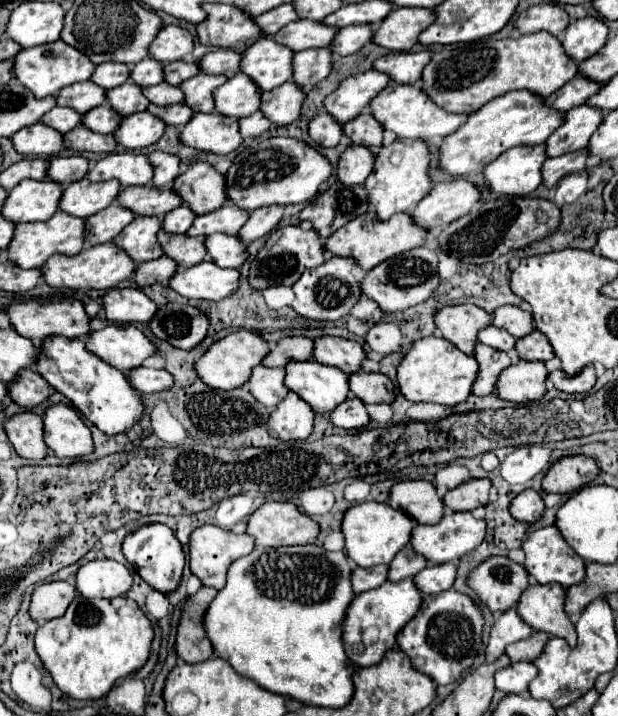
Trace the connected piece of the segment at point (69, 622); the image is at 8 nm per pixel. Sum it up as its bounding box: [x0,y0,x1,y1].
[36,596,154,700]

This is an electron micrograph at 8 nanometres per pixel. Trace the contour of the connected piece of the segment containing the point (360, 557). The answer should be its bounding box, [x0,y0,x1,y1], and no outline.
[342,502,414,568]

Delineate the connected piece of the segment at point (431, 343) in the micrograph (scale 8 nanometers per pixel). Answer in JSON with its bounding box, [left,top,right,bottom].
[398,336,478,406]

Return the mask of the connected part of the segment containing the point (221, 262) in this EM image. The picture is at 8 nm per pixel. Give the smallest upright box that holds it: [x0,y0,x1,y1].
[206,234,248,268]

